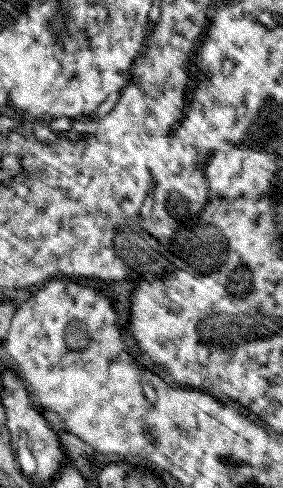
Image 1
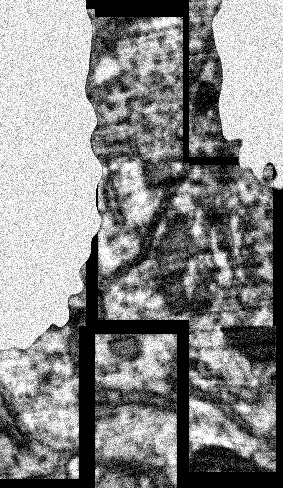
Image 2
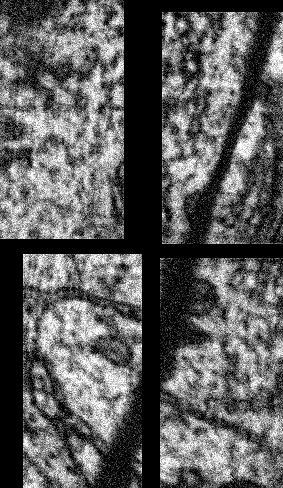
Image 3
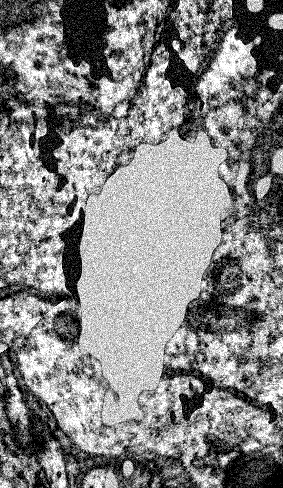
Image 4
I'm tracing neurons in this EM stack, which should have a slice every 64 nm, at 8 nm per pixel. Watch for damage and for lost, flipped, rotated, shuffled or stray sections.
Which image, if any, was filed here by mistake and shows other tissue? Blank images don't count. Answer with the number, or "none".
none

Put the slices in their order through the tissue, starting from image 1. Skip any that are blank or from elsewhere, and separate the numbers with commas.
1, 4, 3, 2

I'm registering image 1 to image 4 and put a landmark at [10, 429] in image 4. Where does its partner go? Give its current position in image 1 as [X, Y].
[13, 443]

